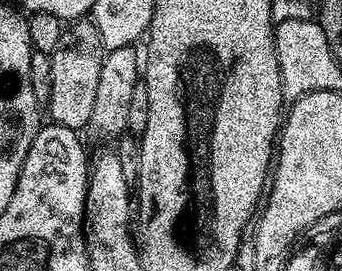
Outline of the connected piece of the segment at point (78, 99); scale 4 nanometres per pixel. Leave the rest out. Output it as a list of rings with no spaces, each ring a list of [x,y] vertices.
[[[74,20],[63,29],[60,44],[50,55],[52,64],[52,92],[48,113],[49,121],[55,126],[69,130],[85,131],[92,120],[92,107],[96,104],[96,87],[100,85],[100,68],[104,47],[100,32],[93,21]]]

